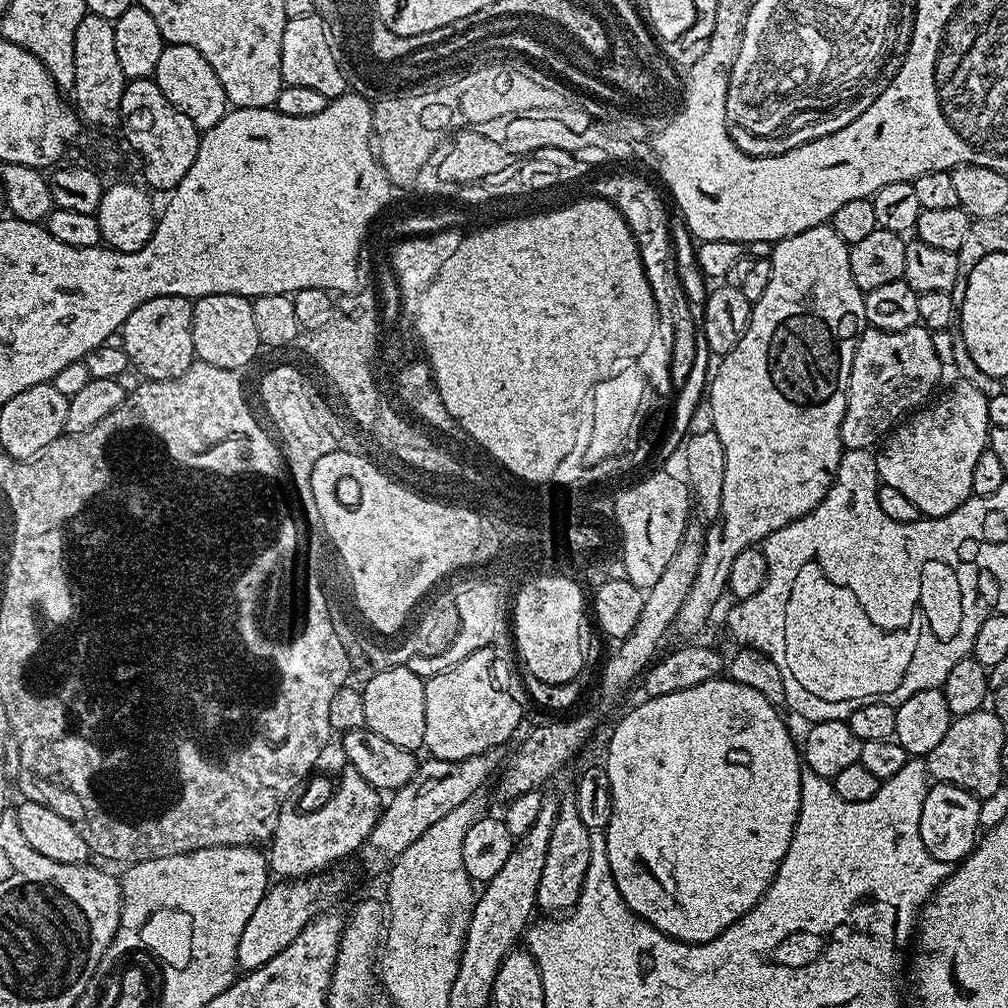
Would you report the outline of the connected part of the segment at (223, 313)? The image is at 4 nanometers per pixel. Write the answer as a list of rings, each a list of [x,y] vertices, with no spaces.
[[[210,294],[195,301],[192,306],[192,337],[196,351],[195,359],[206,362],[210,366],[222,366],[233,370],[246,367],[255,358],[256,351],[261,351],[262,348],[258,330],[254,330],[252,300],[238,294]]]

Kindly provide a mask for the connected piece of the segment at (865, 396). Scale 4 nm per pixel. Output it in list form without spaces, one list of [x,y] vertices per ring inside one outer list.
[[[923,326],[907,328],[901,332],[887,332],[869,327],[861,331],[860,338],[856,341],[856,353],[850,370],[846,414],[842,418],[840,427],[840,440],[845,449],[871,449],[872,444],[879,445],[882,437],[892,431],[897,421],[907,417],[913,410],[919,409],[929,399],[927,396],[935,390],[936,383],[940,380],[940,373],[942,373],[931,336],[932,333]]]

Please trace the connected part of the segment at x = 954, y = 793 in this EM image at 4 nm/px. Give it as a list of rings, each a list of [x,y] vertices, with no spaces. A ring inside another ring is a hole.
[[[936,782],[924,792],[922,818],[918,818],[918,834],[930,858],[955,866],[972,853],[982,832],[980,801],[981,797],[974,795],[970,790],[953,784]]]

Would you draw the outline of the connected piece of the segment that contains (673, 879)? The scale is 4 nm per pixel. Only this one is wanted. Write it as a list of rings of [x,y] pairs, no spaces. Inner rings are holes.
[[[727,678],[707,680],[690,690],[678,690],[674,694],[662,694],[641,699],[637,708],[632,708],[616,724],[612,737],[608,740],[608,777],[612,791],[612,813],[604,832],[606,838],[606,858],[610,858],[610,874],[618,886],[618,894],[635,916],[640,916],[650,926],[654,926],[671,940],[681,940],[687,944],[705,944],[718,938],[731,924],[738,922],[753,906],[762,899],[764,891],[782,866],[794,826],[798,822],[798,810],[802,798],[802,752],[792,741],[784,720],[780,717],[781,709],[770,703],[758,690],[742,686]]]

